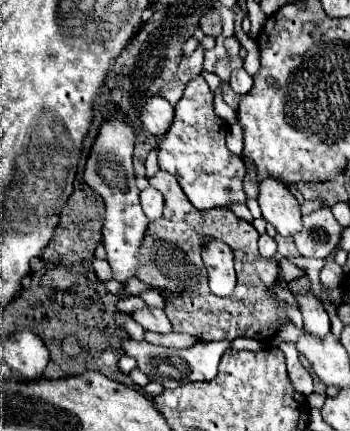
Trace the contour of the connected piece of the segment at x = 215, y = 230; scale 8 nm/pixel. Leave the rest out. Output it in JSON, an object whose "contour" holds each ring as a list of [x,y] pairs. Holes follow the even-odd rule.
{"contour":[[[156,172],[154,178],[150,178],[150,186],[154,186],[162,196],[164,196],[164,214],[158,222],[150,222],[148,230],[144,234],[142,240],[142,248],[140,248],[140,256],[138,256],[138,272],[136,276],[140,278],[140,282],[162,290],[164,302],[166,302],[166,316],[172,324],[174,332],[186,332],[190,336],[194,336],[196,340],[234,340],[238,336],[248,336],[254,338],[258,342],[270,340],[274,338],[274,334],[278,332],[282,318],[278,316],[278,310],[284,310],[284,302],[282,300],[274,300],[268,292],[268,288],[276,282],[278,278],[278,262],[276,258],[262,258],[258,252],[258,232],[252,224],[248,224],[246,220],[240,220],[234,212],[226,210],[226,208],[216,208],[212,212],[196,212],[196,208],[192,208],[192,204],[186,200],[182,188],[176,184],[174,176],[168,176],[168,172]],[[204,238],[220,238],[222,242],[226,242],[232,252],[234,252],[234,268],[236,268],[236,288],[230,296],[216,296],[210,292],[208,284],[206,284],[206,272],[204,266],[200,266],[200,250],[202,250],[202,242]]]}

